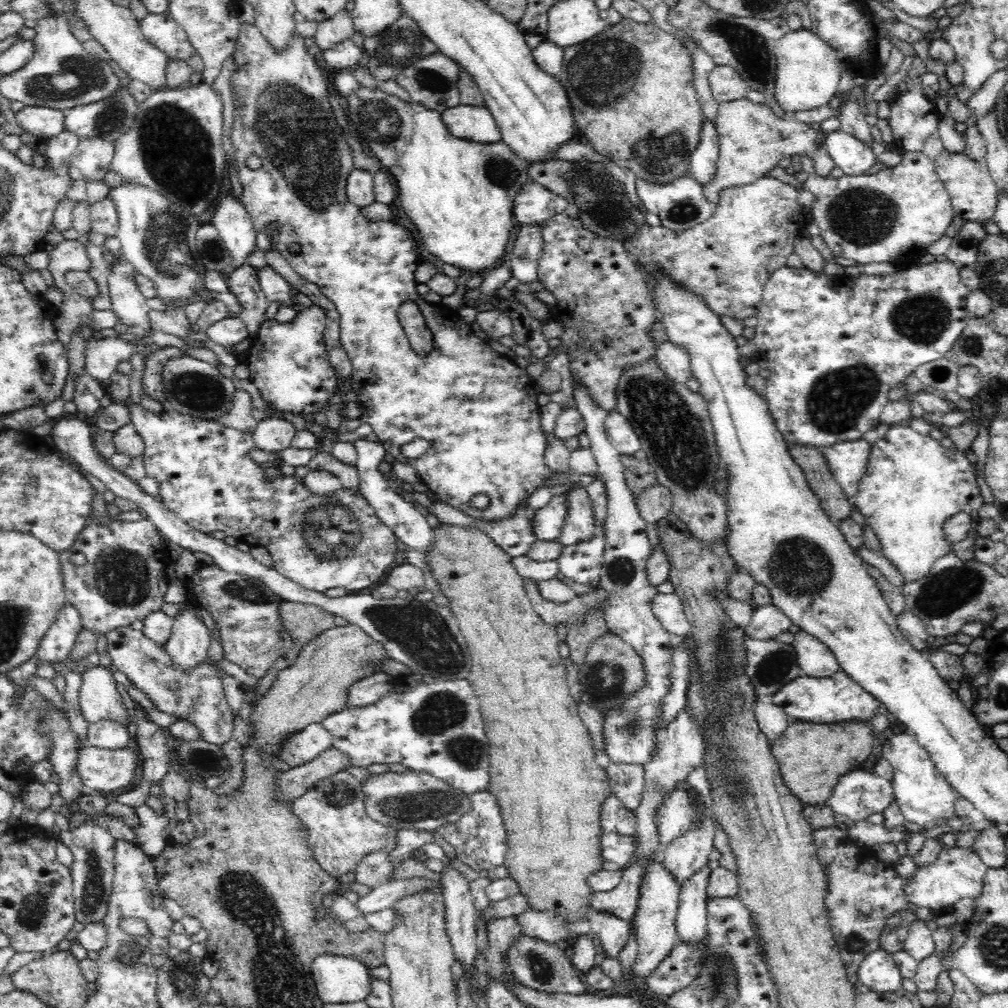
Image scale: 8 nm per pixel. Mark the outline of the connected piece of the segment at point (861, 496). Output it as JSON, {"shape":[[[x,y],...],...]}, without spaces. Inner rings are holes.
{"shape":[[[899,424],[890,425],[884,438],[871,444],[867,471],[861,478],[857,495],[852,503],[854,508],[860,510],[872,530],[880,541],[881,555],[887,558],[896,570],[902,575],[904,582],[918,582],[926,576],[932,564],[950,550],[960,560],[974,559],[974,546],[976,538],[981,536],[975,532],[981,519],[978,510],[984,504],[984,498],[976,483],[975,464],[966,459],[965,451],[956,448],[947,449],[940,445],[940,441],[930,435],[924,436],[912,427]],[[957,512],[966,512],[971,516],[973,530],[963,540],[950,545],[946,541],[942,526],[944,521]]]}

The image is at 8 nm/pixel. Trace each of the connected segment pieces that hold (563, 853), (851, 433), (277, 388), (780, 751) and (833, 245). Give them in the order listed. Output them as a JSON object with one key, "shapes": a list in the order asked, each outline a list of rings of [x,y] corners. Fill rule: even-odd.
{"shapes":[[[[444,523],[432,528],[432,531],[434,531],[434,542],[430,544],[430,550],[425,553],[425,560],[438,582],[442,594],[451,602],[450,610],[458,616],[461,634],[466,636],[468,648],[470,648],[472,658],[474,658],[473,668],[470,670],[467,680],[472,682],[472,687],[476,690],[478,698],[480,698],[481,715],[484,716],[483,721],[486,726],[485,735],[490,740],[490,770],[487,791],[497,798],[506,829],[507,851],[503,865],[508,869],[508,876],[518,882],[520,894],[524,894],[528,898],[528,909],[549,912],[550,914],[561,914],[561,919],[565,920],[565,922],[584,920],[584,918],[588,918],[588,912],[591,910],[591,899],[594,894],[590,890],[590,885],[586,885],[588,876],[602,870],[602,863],[604,862],[602,849],[600,849],[600,836],[603,830],[600,824],[600,810],[602,802],[607,796],[610,796],[611,790],[606,770],[596,764],[596,752],[592,737],[590,737],[590,731],[580,718],[577,703],[570,695],[566,666],[559,654],[561,641],[558,639],[556,628],[541,620],[538,612],[534,611],[534,607],[527,597],[523,578],[513,565],[513,557],[504,552],[497,544],[494,544],[494,541],[485,532],[479,530],[477,526],[460,528],[453,524]]],[[[947,260],[943,262],[934,261],[924,265],[915,264],[911,267],[901,266],[894,274],[887,276],[861,274],[858,278],[852,278],[846,273],[842,276],[828,276],[823,271],[820,274],[815,274],[804,267],[784,266],[778,268],[765,285],[757,314],[758,322],[752,340],[756,344],[759,356],[767,360],[767,368],[770,370],[770,375],[766,380],[768,408],[785,440],[788,443],[810,445],[810,447],[822,450],[824,447],[831,447],[832,444],[839,442],[860,440],[862,434],[876,428],[880,424],[879,416],[882,414],[885,404],[889,401],[887,392],[896,388],[896,386],[898,387],[899,383],[904,382],[918,366],[944,357],[946,352],[954,346],[954,342],[958,340],[966,326],[966,320],[970,317],[966,306],[968,293],[968,288],[962,283],[959,269]]],[[[315,304],[303,308],[289,323],[280,323],[276,319],[266,320],[260,330],[252,338],[249,350],[242,361],[250,371],[249,380],[257,386],[262,400],[268,402],[268,410],[280,410],[294,415],[303,413],[317,414],[330,402],[330,398],[337,393],[338,371],[330,365],[326,357],[324,345],[324,329],[326,326],[326,313]]],[[[790,718],[784,734],[771,742],[772,757],[778,761],[778,772],[789,791],[801,802],[806,804],[826,805],[839,778],[855,769],[861,769],[862,764],[871,755],[874,735],[869,722],[842,722],[842,724],[820,724],[797,721]]],[[[920,152],[903,153],[902,162],[896,166],[876,168],[869,173],[860,174],[858,176],[842,176],[842,178],[833,178],[831,175],[823,178],[822,176],[810,175],[808,180],[804,182],[804,188],[810,190],[816,197],[816,202],[811,210],[814,222],[820,227],[821,236],[826,242],[830,252],[834,256],[843,256],[848,260],[854,260],[857,265],[870,264],[870,262],[891,262],[892,264],[900,265],[900,257],[907,253],[916,253],[918,255],[926,254],[928,246],[936,242],[941,236],[945,235],[946,228],[952,223],[955,218],[955,211],[951,202],[950,194],[945,185],[939,180],[938,174],[935,173],[935,165],[926,154]]]]}

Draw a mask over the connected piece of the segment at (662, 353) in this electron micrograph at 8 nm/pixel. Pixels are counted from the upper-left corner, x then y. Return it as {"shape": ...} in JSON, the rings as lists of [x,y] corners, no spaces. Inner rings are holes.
{"shape":[[[667,340],[657,346],[655,357],[665,376],[670,377],[674,383],[686,383],[692,376],[688,349]]]}

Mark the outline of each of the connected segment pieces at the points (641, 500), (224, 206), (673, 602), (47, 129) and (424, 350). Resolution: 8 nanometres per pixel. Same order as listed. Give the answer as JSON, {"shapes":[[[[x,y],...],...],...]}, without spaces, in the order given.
{"shapes":[[[[656,483],[654,486],[645,488],[635,498],[635,503],[646,523],[656,523],[657,520],[664,518],[671,511],[672,497],[670,489]]],[[[232,192],[226,194],[216,206],[211,224],[217,228],[223,243],[232,255],[230,272],[240,268],[244,260],[257,248],[256,229],[244,204]]],[[[657,592],[651,605],[662,627],[675,639],[683,638],[691,633],[692,626],[685,614],[682,599],[675,592],[669,594]]],[[[25,106],[15,114],[15,119],[22,131],[42,140],[47,140],[65,131],[65,117],[60,109]]],[[[404,302],[398,308],[398,319],[410,338],[410,346],[418,356],[426,356],[432,350],[432,333],[425,318],[414,302]]]]}

